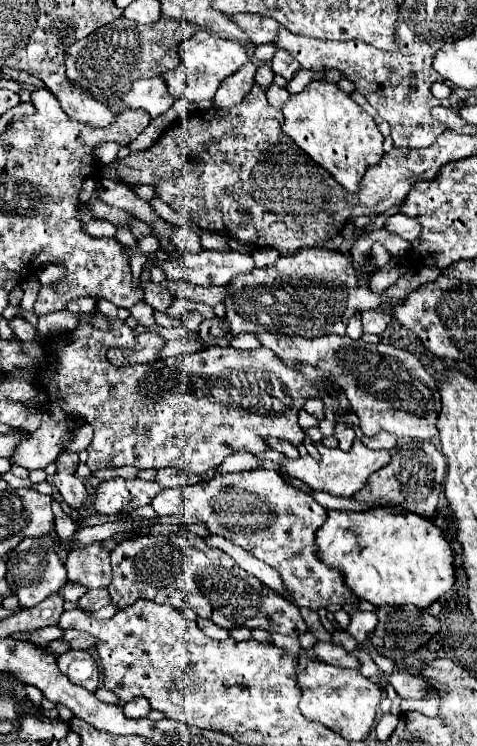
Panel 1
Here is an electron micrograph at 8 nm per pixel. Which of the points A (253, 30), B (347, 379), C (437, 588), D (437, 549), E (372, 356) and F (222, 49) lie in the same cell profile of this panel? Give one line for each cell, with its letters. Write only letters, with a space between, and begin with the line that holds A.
A
B E
C D
F

